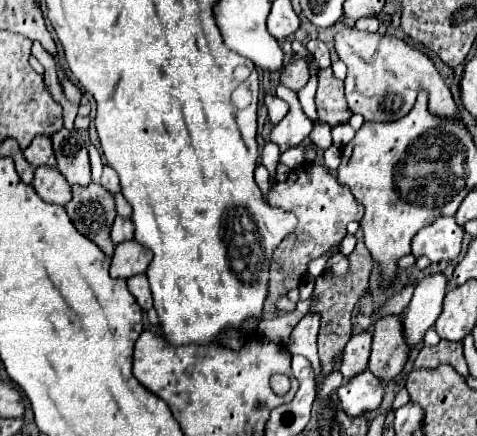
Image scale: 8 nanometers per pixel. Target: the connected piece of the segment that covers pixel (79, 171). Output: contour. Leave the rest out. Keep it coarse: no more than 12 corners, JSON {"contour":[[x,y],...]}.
{"contour":[[52,134],[58,170],[68,184],[88,186],[90,162],[82,134]]}

